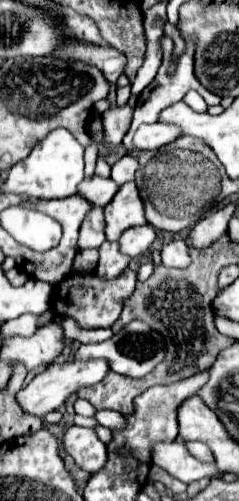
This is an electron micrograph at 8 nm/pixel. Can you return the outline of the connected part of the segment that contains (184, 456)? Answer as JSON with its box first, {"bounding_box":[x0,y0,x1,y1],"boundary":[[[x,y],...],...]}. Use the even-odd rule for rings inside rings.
{"bounding_box":[153,441,219,483],"boundary":[[[173,441],[173,443],[161,443],[153,447],[153,463],[163,467],[171,477],[183,481],[183,483],[193,483],[203,477],[215,477],[219,471],[213,463],[201,463],[197,461],[187,449],[183,441]]]}

